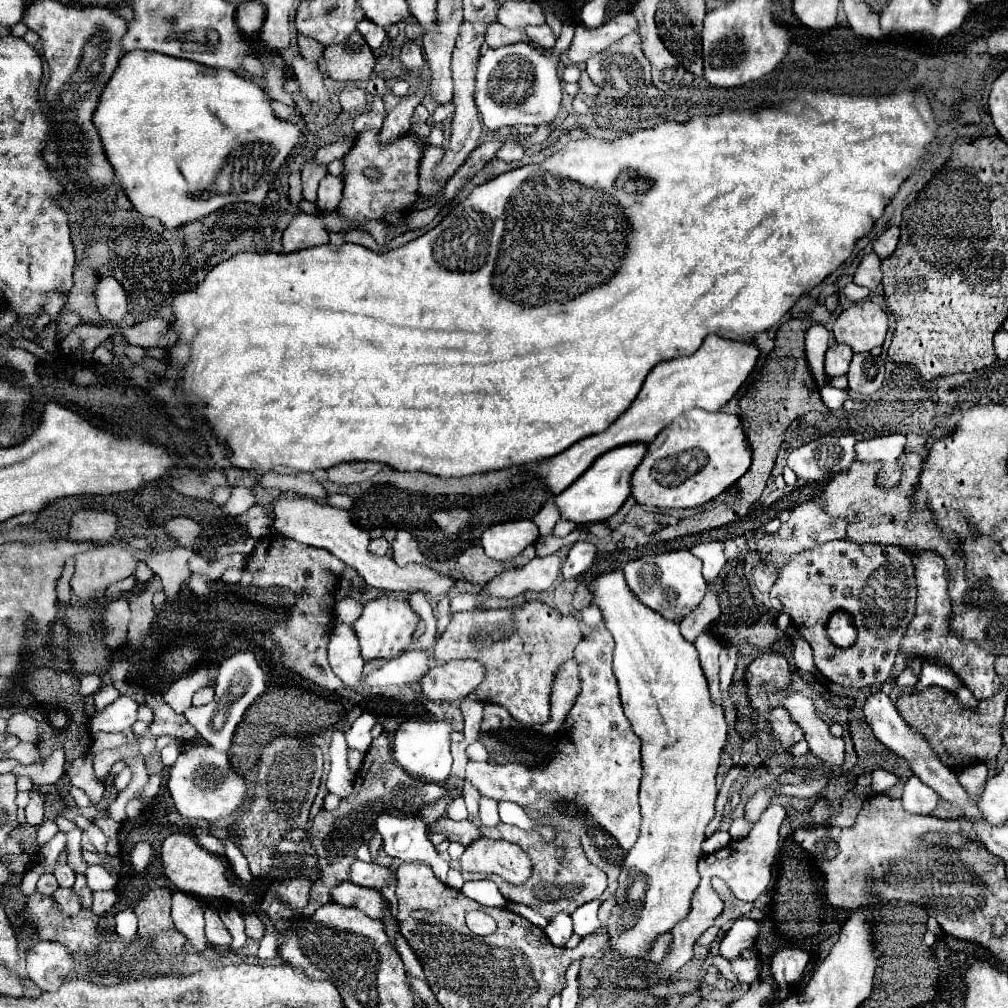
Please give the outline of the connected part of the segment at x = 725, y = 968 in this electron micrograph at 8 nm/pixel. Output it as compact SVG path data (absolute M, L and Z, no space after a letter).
M715 955L713 959L711 959L711 963L729 979L729 981L737 981L735 979L735 975L733 975L733 971L731 971L731 967L729 967L729 963L727 963L727 959L725 957L721 957L721 955Z

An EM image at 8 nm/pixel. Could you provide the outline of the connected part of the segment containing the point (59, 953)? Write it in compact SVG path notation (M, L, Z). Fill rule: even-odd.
M37 941L27 951L27 977L43 991L55 991L73 967L71 953L55 941Z

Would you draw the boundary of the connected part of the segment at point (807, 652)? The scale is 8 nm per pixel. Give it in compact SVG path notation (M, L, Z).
M791 635L791 643L793 643L793 661L795 661L797 669L807 671L813 677L819 677L819 671L813 663L813 651L811 651L809 643L803 637L793 637L793 635Z

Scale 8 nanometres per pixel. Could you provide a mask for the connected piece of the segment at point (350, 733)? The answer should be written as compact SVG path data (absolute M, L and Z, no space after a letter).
M361 713L359 719L355 719L355 723L345 731L345 739L349 749L355 749L359 753L367 753L369 745L371 745L371 727L375 725L375 717L369 713Z

